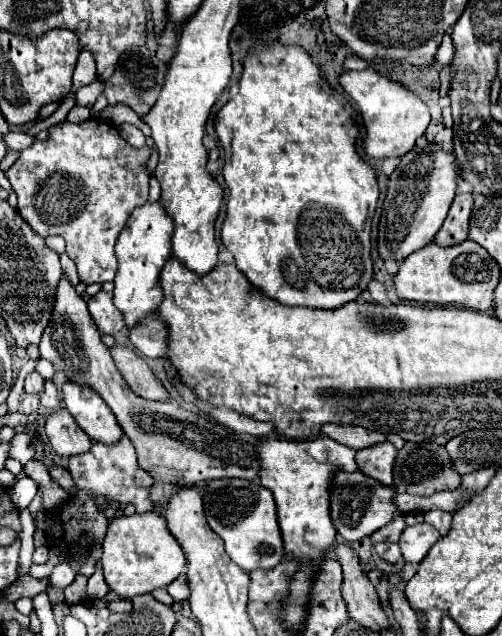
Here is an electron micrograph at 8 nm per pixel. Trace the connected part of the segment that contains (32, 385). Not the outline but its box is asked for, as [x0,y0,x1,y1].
[24,371,44,393]

